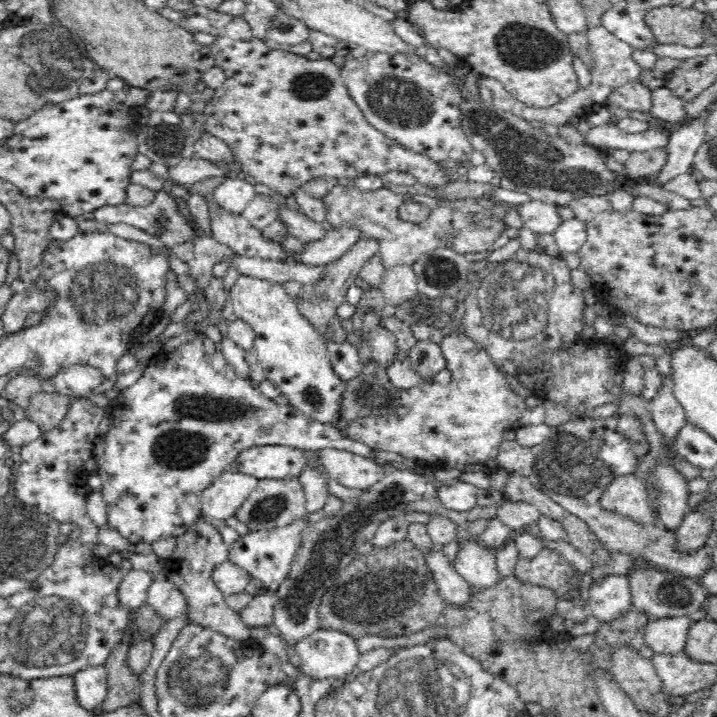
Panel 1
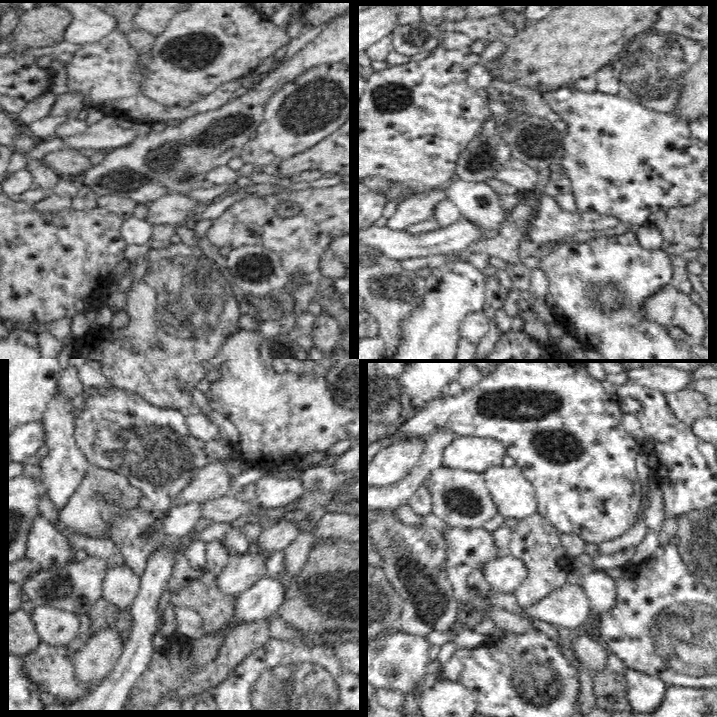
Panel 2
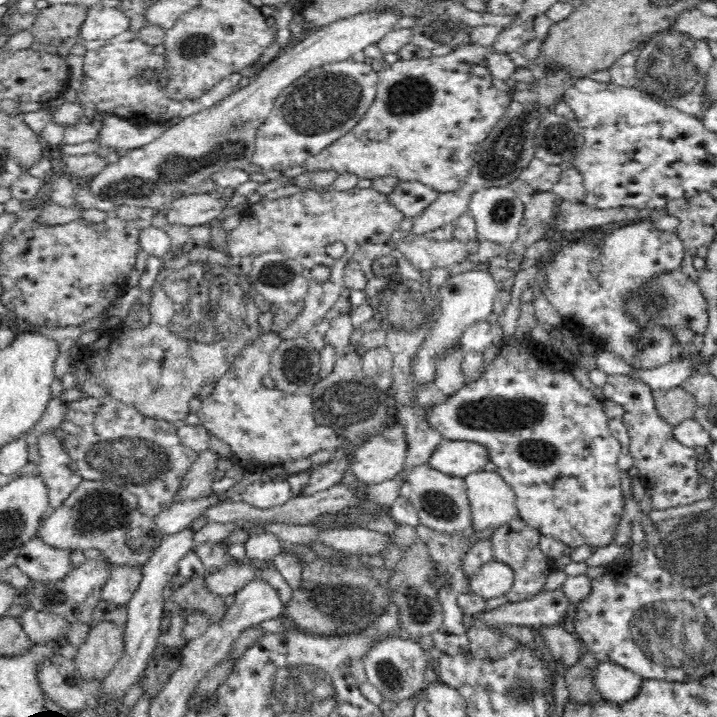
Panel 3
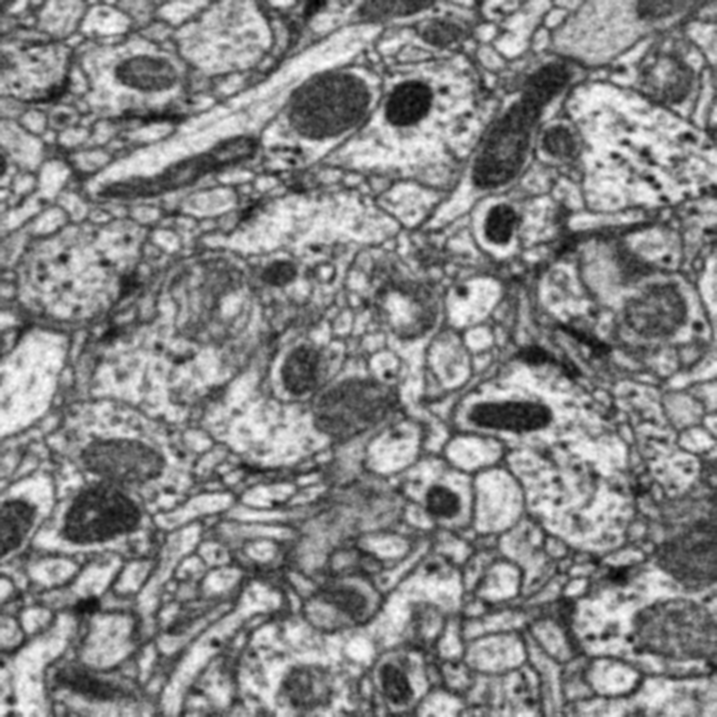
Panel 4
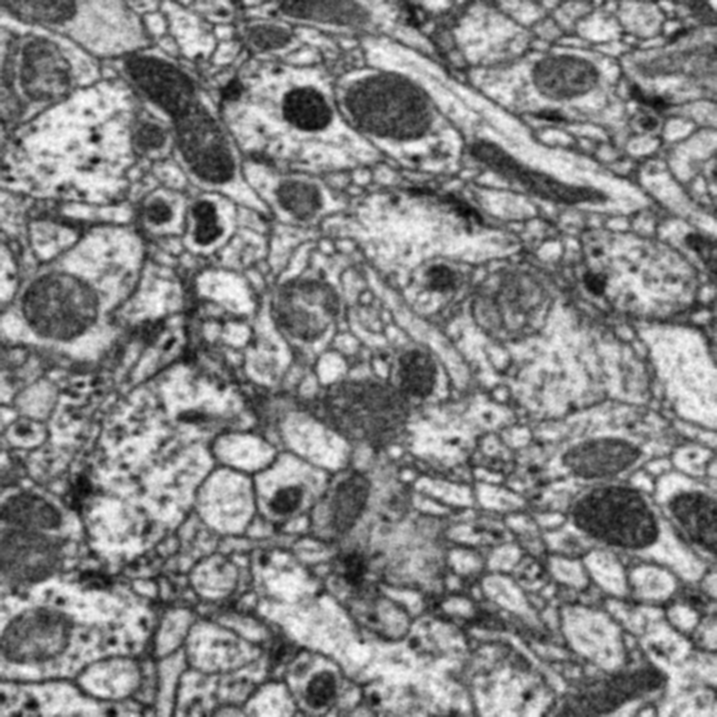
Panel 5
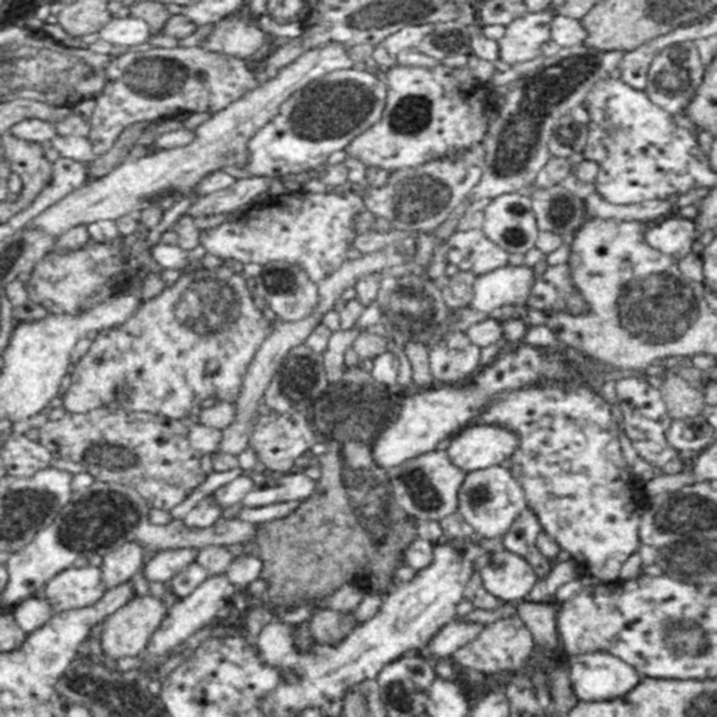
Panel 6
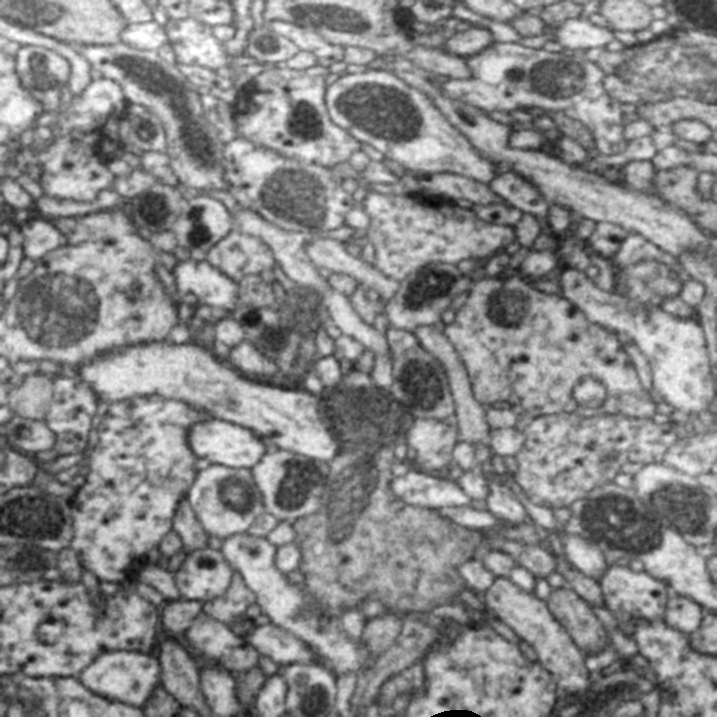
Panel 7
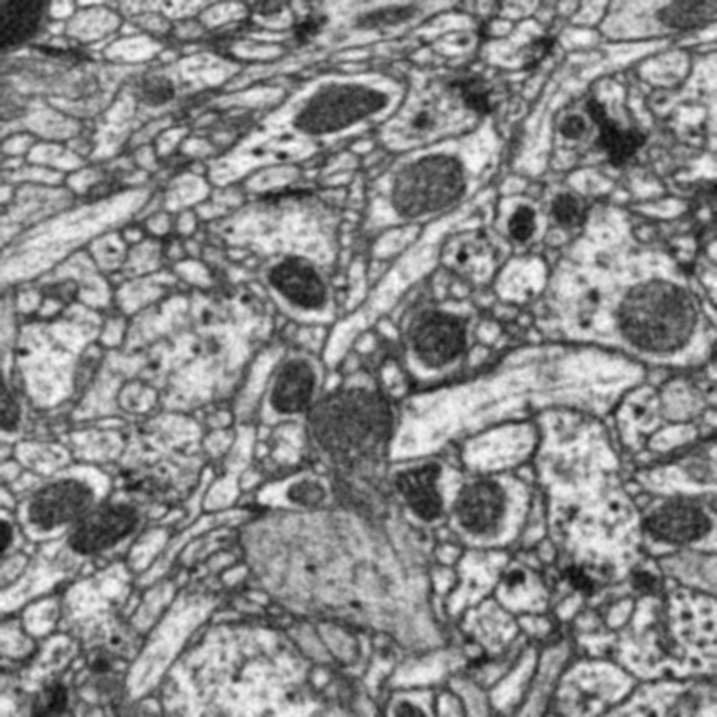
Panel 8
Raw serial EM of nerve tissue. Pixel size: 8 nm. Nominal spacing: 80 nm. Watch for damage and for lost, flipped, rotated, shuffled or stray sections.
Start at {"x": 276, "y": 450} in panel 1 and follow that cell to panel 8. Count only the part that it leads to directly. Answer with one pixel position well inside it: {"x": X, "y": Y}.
{"x": 502, "y": 448}

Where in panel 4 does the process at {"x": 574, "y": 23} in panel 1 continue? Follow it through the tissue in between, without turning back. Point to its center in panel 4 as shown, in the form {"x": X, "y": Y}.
{"x": 186, "y": 7}

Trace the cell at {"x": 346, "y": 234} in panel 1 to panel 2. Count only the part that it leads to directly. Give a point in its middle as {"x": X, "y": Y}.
{"x": 398, "y": 245}

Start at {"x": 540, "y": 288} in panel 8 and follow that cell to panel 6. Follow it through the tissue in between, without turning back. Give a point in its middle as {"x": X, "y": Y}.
{"x": 511, "y": 285}

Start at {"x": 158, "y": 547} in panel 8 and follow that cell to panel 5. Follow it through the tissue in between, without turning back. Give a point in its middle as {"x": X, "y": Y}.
{"x": 603, "y": 569}

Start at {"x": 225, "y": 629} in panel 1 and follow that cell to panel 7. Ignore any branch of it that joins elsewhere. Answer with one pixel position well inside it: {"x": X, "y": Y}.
{"x": 192, "y": 536}

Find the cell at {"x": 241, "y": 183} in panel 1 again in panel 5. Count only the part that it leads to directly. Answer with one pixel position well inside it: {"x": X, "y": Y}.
{"x": 210, "y": 218}

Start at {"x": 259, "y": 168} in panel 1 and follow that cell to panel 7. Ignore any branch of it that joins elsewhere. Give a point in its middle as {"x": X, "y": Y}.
{"x": 290, "y": 119}

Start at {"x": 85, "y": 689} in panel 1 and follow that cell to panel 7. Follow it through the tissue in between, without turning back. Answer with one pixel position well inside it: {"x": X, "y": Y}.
{"x": 130, "y": 678}

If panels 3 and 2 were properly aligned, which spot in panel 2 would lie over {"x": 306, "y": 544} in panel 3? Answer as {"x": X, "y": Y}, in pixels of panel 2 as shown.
{"x": 317, "y": 540}

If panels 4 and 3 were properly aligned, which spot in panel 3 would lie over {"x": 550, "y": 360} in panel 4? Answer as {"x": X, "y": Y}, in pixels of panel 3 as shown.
{"x": 547, "y": 356}

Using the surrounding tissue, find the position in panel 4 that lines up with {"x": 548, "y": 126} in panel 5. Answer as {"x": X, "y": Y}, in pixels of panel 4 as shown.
{"x": 170, "y": 124}

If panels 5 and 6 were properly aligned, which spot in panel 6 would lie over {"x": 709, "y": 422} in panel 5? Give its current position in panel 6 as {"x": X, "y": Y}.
{"x": 7, "y": 422}

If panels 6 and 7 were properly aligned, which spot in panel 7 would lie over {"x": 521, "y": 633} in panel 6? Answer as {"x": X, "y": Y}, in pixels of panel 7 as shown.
{"x": 195, "y": 633}

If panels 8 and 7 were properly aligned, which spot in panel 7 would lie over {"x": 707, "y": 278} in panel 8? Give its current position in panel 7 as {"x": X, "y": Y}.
{"x": 8, "y": 271}

